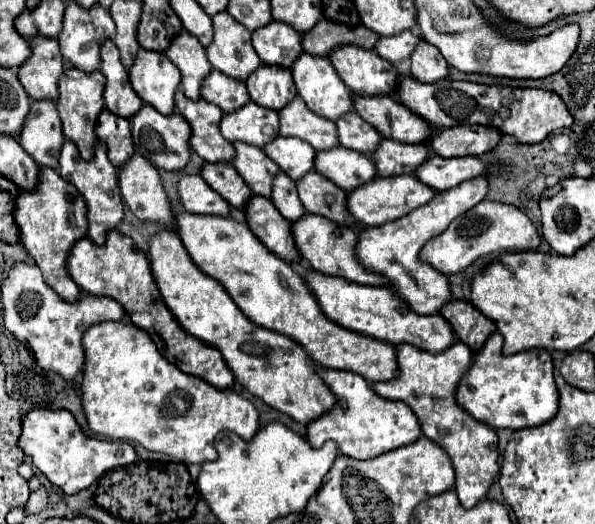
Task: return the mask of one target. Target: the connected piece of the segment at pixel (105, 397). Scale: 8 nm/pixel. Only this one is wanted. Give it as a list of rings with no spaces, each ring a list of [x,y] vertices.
[[[102,322],[86,330],[84,338],[84,380],[82,380],[82,406],[92,432],[112,440],[138,442],[152,452],[162,452],[178,458],[184,464],[202,464],[216,460],[214,438],[220,432],[236,432],[242,440],[250,440],[260,424],[256,408],[234,390],[216,390],[202,378],[184,374],[172,366],[156,348],[152,338],[130,322]]]

